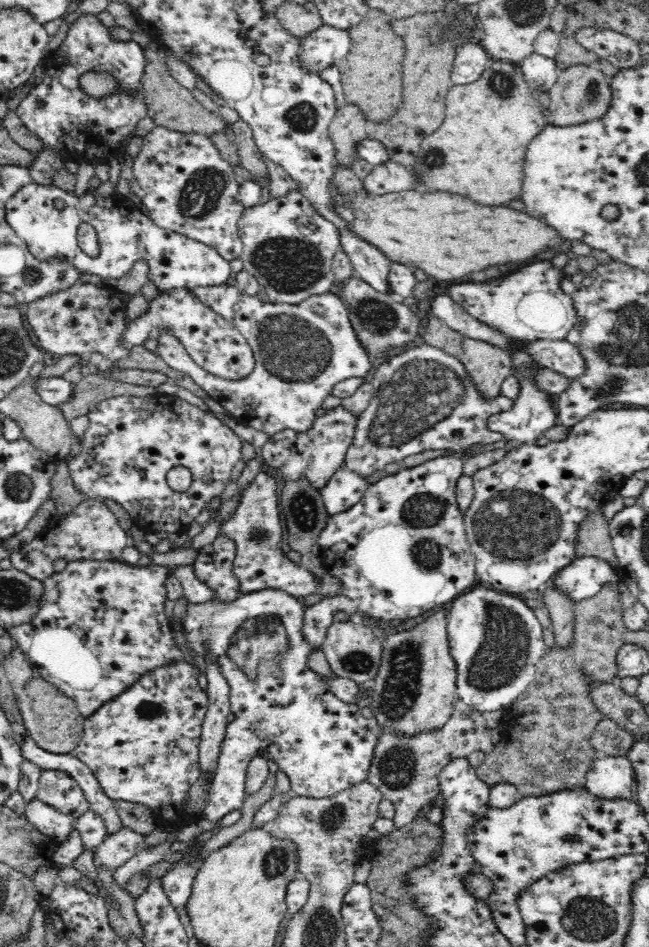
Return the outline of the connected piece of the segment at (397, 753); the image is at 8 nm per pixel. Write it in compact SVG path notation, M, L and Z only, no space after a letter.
M459 700L453 704L448 722L436 732L403 736L393 730L382 730L366 780L380 790L384 800L394 803L393 831L410 824L422 807L440 795L439 774L444 766L454 759L467 758L476 750L488 754L501 740L500 728L489 728L480 711Z

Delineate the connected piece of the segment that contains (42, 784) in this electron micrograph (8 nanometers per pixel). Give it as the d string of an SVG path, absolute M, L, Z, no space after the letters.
M60 770L41 771L37 799L75 819L90 810L80 785Z

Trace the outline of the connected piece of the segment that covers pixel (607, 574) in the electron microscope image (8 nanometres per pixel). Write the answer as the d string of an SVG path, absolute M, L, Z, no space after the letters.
M594 556L575 559L553 578L554 585L573 602L597 596L606 584L620 582L617 569Z

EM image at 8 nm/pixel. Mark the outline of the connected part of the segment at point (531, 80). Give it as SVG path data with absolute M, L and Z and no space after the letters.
M533 53L522 60L518 67L530 89L548 91L558 80L559 72L556 67L556 59L545 58Z

